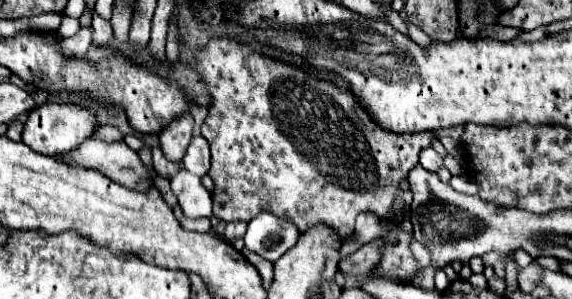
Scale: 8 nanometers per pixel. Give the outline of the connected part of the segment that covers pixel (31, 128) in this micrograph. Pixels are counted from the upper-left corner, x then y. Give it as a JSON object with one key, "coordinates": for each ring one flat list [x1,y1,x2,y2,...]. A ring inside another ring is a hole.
{"coordinates":[[42,104,38,108,34,108,28,114,28,120,24,124,24,134,22,134,22,142,26,142,32,150,46,154,46,156,62,156,66,152,76,150,76,146,80,146,86,138,90,138,96,130,96,118,92,112,88,112,86,108,78,106,78,104]]}

